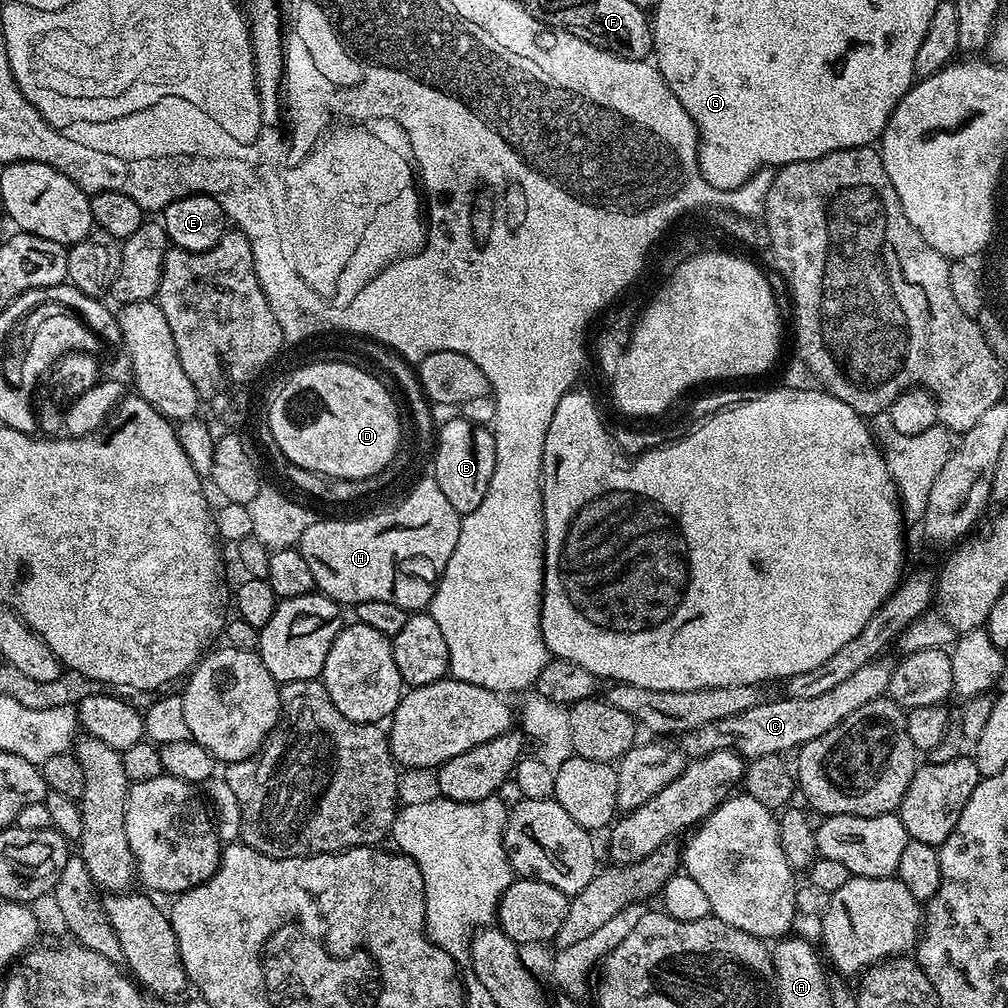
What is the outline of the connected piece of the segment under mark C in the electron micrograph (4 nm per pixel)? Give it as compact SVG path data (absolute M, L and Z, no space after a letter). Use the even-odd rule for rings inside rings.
M881 658L879 660L868 661L866 666L860 667L850 676L843 679L832 690L823 691L820 694L804 694L801 696L785 696L780 700L765 700L758 706L751 707L750 710L744 711L741 715L731 716L728 719L722 719L718 723L710 723L704 727L695 728L690 733L683 735L683 742L680 742L681 749L692 758L708 756L712 752L719 749L731 749L736 747L738 753L745 759L754 757L774 756L788 753L787 751L799 748L807 741L821 737L827 730L832 729L849 717L854 710L858 710L859 706L864 706L866 702L881 699L888 691L890 682L890 674L892 673L891 661Z

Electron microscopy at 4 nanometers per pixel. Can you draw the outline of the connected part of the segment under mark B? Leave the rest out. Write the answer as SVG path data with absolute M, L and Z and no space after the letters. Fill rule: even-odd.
M455 418L442 423L435 437L434 457L432 468L434 479L446 494L450 506L461 514L478 510L482 498L486 498L486 490L490 486L490 478L496 465L496 438L487 427L471 424L469 420Z

